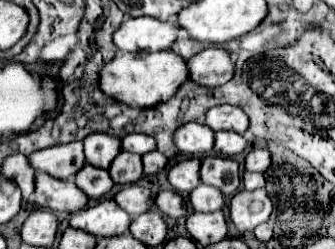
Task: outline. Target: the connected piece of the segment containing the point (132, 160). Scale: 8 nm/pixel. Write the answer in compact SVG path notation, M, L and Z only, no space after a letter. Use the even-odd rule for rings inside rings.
M121 151L115 159L113 165L109 167L111 179L119 185L127 185L127 183L137 183L143 177L143 163L141 163L141 155L129 153L129 151Z

